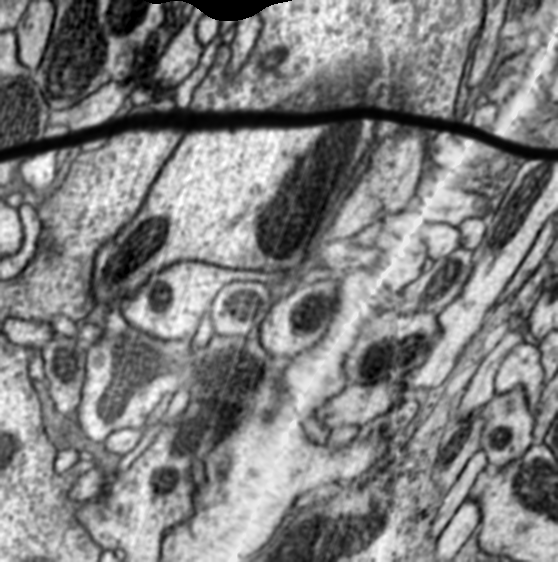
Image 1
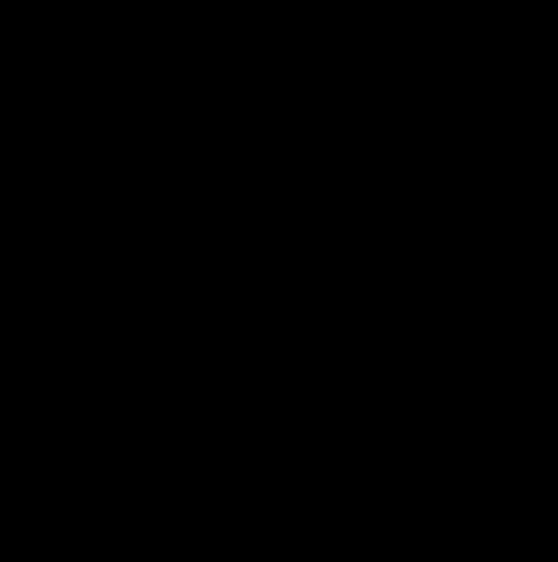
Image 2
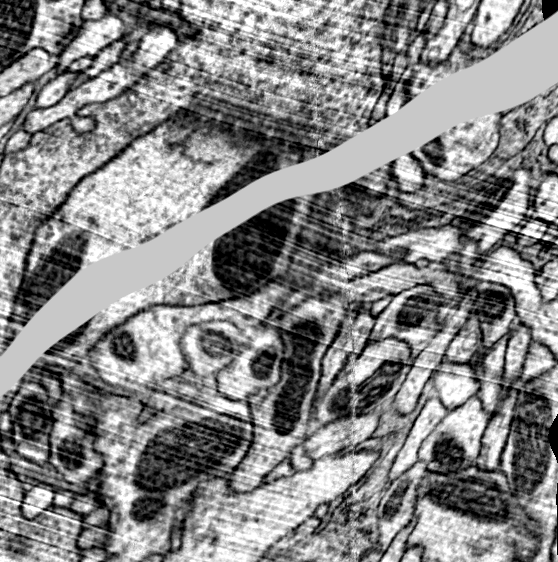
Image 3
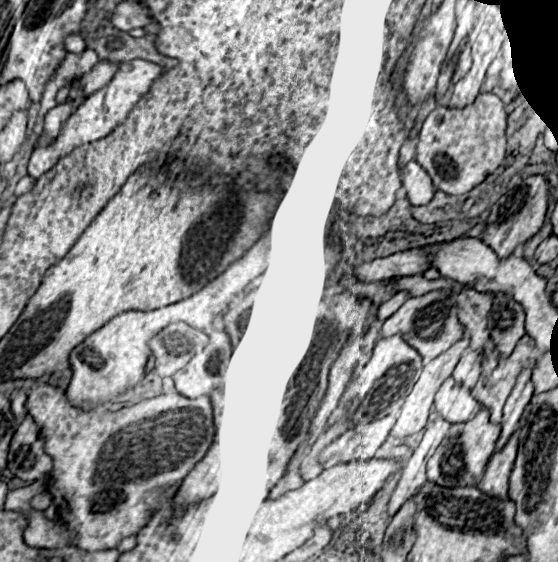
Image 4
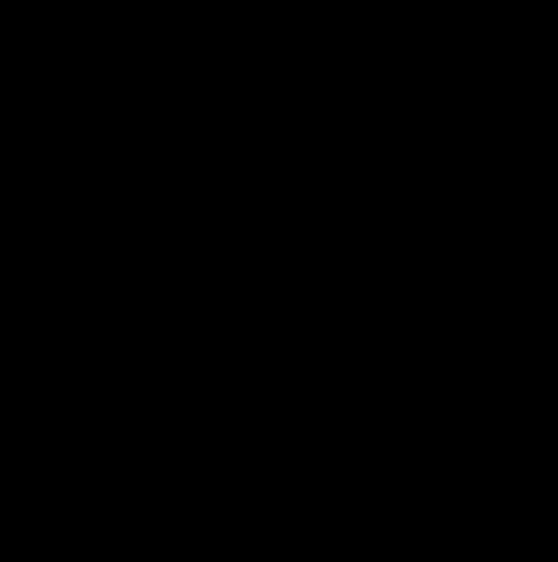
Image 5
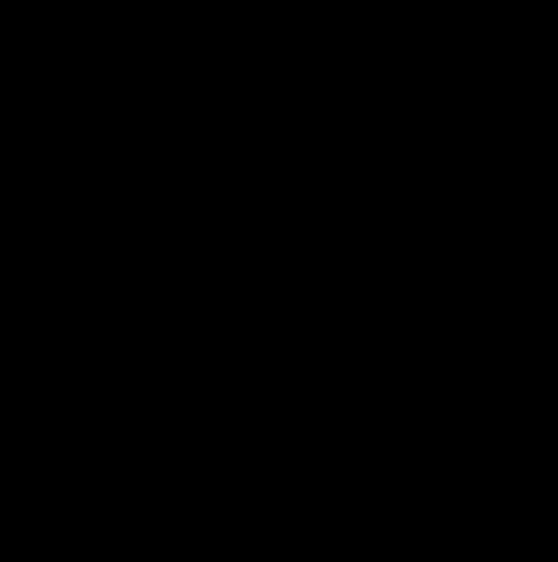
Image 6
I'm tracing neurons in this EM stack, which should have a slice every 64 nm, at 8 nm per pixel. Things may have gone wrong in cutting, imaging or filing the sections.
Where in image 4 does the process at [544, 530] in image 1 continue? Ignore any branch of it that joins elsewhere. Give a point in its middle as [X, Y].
[461, 534]

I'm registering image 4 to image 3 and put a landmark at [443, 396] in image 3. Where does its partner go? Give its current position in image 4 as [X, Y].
[450, 413]

